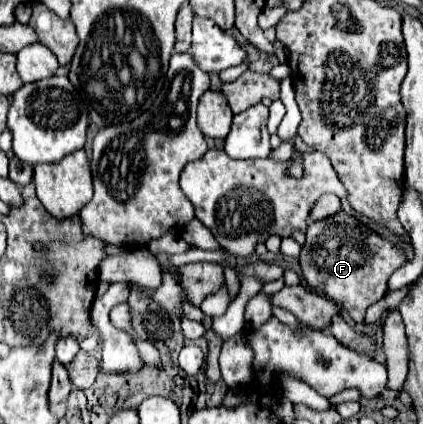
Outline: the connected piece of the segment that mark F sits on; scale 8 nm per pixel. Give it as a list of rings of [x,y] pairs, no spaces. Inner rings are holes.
[[[345,213],[311,223],[307,227],[307,241],[299,255],[307,285],[313,291],[337,301],[355,323],[361,323],[365,309],[385,295],[391,273],[405,261],[407,259],[399,247],[393,247],[389,241]]]

